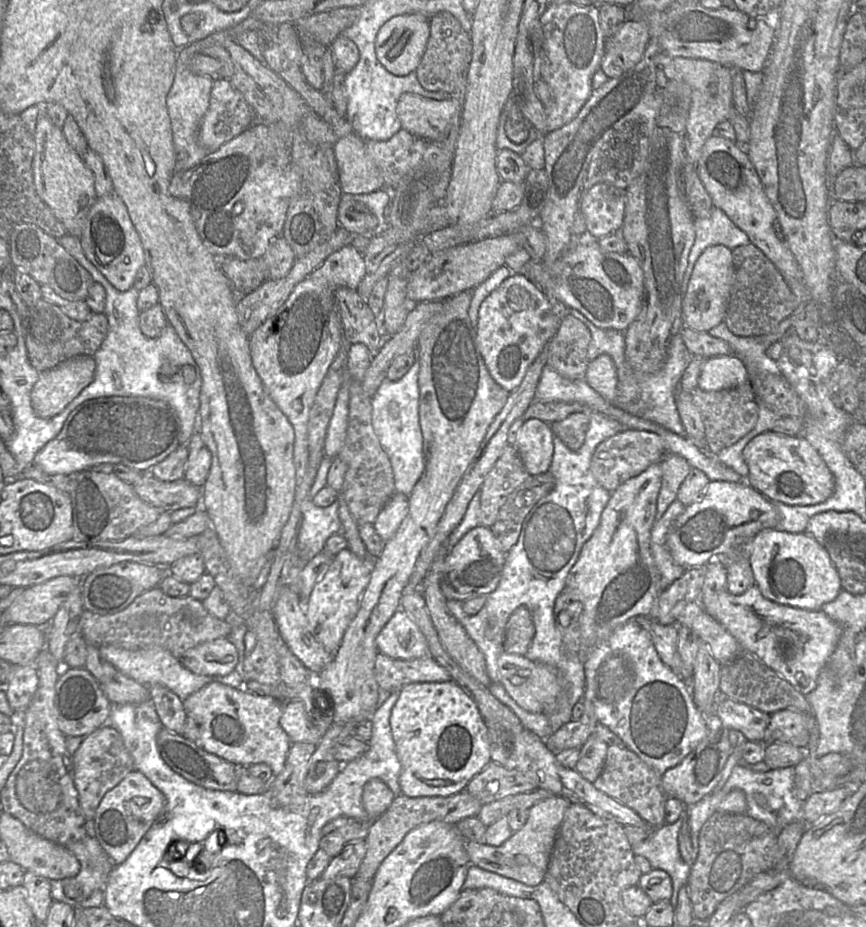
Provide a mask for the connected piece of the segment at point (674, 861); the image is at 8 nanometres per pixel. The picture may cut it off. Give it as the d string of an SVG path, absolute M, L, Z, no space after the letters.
M686 814L671 824L663 824L652 828L650 834L642 841L631 846L635 856L645 857L653 869L664 870L672 880L672 896L670 903L675 910L678 893L687 884L690 866L682 859L679 851L678 834L687 820Z

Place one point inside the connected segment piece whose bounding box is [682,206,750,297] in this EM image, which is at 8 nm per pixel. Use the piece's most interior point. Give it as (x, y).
(718, 229)

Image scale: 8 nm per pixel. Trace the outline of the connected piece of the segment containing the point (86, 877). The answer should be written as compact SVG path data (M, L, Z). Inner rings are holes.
M86 837L63 846L76 856L80 863L80 871L72 878L51 880L51 896L53 901L64 902L75 908L93 891L98 889L104 891L115 863L107 853L91 856L86 846ZM70 885L79 886L78 900L66 896L65 887Z

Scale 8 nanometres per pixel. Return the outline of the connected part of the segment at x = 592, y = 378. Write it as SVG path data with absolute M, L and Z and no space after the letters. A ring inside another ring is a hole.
M601 354L588 362L586 370L588 385L606 401L613 402L617 395L618 375L613 359Z

